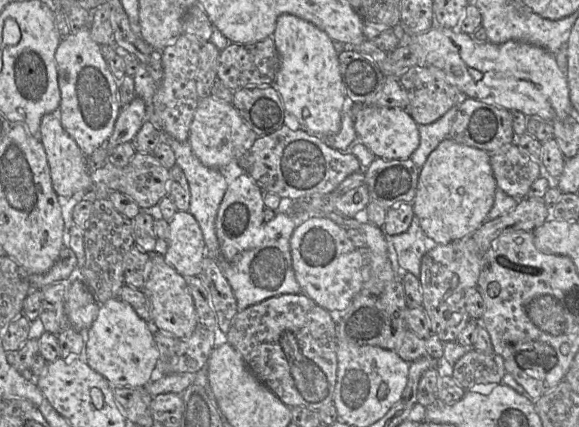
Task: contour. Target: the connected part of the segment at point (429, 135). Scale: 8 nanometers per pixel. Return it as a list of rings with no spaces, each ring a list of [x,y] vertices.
[[[458,104],[450,108],[442,117],[431,124],[418,125],[420,142],[411,155],[411,160],[418,168],[422,168],[430,153],[445,138],[448,138],[453,121],[458,112]]]

